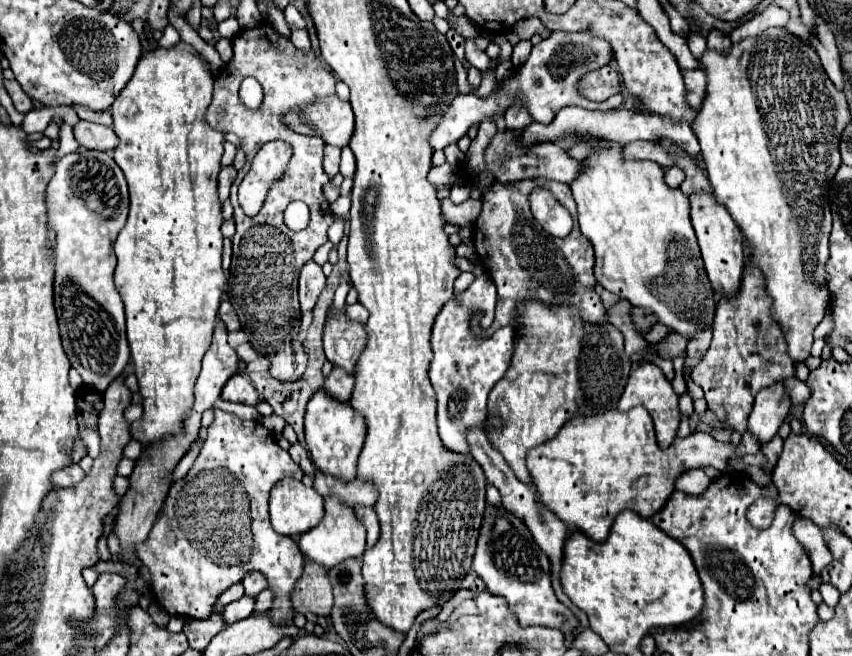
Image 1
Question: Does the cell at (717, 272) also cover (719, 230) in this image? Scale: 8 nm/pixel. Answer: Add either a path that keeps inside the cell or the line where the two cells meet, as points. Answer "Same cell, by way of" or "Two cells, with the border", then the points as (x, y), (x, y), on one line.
Same cell, by way of (716, 271)

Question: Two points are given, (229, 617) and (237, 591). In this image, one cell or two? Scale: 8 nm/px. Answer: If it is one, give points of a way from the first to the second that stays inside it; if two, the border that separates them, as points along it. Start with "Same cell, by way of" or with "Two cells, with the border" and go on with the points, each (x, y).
Two cells, with the border (228, 604), (231, 604), (232, 602), (239, 600)

